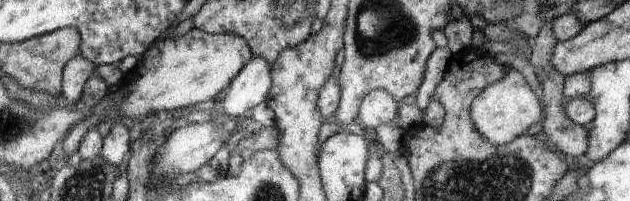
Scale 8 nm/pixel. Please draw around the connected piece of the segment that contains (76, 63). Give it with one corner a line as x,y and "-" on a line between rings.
76,55
74,59
66,62
63,69
63,80
61,95
63,103
71,104
75,107
77,101
81,101
84,84
92,74
96,73
96,66
86,57

